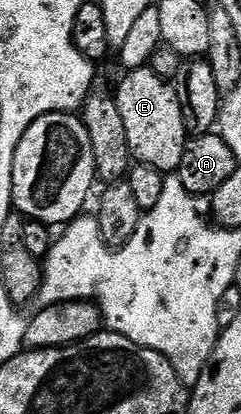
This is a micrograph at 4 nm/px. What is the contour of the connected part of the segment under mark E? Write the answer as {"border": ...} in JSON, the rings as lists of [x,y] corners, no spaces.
{"border":[[[153,66],[136,67],[125,72],[126,76],[118,83],[118,91],[113,92],[114,102],[120,111],[120,121],[124,125],[124,137],[126,148],[130,150],[131,156],[141,166],[155,167],[163,173],[177,172],[180,157],[184,155],[184,149],[188,142],[186,122],[182,117],[182,101],[177,90],[174,91],[153,71]]]}

